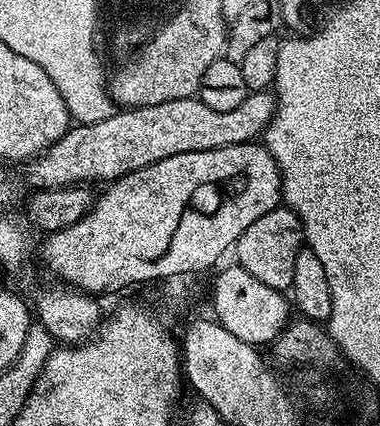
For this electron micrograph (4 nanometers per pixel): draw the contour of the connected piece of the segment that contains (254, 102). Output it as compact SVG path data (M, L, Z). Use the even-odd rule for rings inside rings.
M254 90L231 112L206 108L199 96L166 100L162 104L117 109L110 120L98 124L73 125L49 150L27 163L29 187L38 190L104 182L111 184L138 168L146 168L166 156L182 152L206 152L230 144L255 142L276 114L276 95Z

